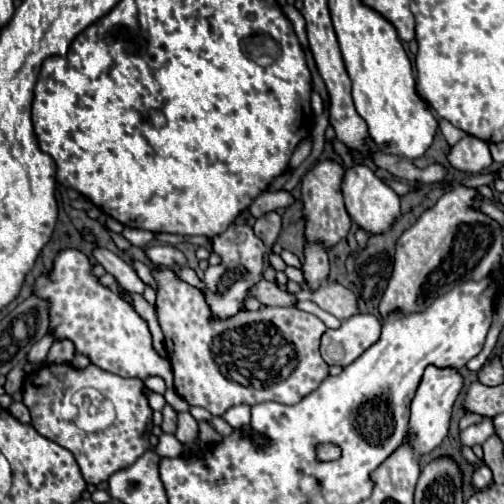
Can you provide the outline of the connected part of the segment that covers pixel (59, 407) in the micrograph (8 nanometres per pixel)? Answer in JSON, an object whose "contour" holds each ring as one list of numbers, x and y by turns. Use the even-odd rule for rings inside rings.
{"contour":[[49,364,25,376,23,404,31,412,33,428,45,438,67,448,75,456,87,484,97,486,99,482,105,482,113,472,133,464,133,460,137,460,137,456,141,456,151,446,149,426,151,426,153,410,147,402,145,384,139,378,119,378,117,374,105,372,97,368,95,364,89,364,83,370,77,370,71,364],[87,386,99,390,103,396,107,396,115,404,117,418,109,428,101,432,85,432,77,428,73,422,77,408,71,404,71,396,77,390,87,388]]}

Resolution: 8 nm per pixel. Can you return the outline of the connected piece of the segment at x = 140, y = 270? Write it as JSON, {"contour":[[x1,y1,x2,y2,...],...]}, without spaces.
{"contour":[[133,262,133,268,135,268,135,272,139,274,139,278,141,278,145,284,151,284,153,288,157,288,157,286,155,286,155,280,153,280,153,276,151,276,151,268,149,268,149,266,145,266,145,264,141,264,141,262]]}

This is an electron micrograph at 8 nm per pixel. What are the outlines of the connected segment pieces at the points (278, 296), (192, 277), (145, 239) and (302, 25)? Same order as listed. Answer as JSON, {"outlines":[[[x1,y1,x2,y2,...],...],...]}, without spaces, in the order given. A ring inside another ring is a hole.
{"outlines":[[[259,280,253,286,253,292,249,292,249,296,257,298,265,306,293,306,295,302,293,294,289,294,287,290,281,290,275,282,267,282,267,280]],[[179,268,177,270,177,274,179,274,179,278,183,278,185,282,189,282,191,286,199,286,201,290,205,290,207,286,205,286,205,282,195,274,195,270,191,270,191,268]],[[125,227,123,228,122,235,133,246,147,246,149,242,153,242,153,232,147,232,147,230,137,230,137,228]],[[286,4,282,7,284,14,287,16,289,21,293,26,293,30,298,37,299,42,301,43,302,47,307,49,308,38,306,33,306,22,301,14,301,12,296,9,293,5]]]}

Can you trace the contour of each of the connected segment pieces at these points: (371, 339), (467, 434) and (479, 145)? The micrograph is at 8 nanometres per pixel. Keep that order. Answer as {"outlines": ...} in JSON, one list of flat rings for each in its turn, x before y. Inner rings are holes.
{"outlines":[[[371,314,351,316,339,328,325,330,325,336,321,336,321,358,329,366,349,366,379,340,379,332,379,318]],[[485,418,481,424,469,426,461,432,461,442,465,446,475,446,475,444,483,444,489,436,493,434,493,424,489,418]],[[469,134,461,138,455,146,449,146,447,160,455,170,467,174,481,174,493,164,489,144]]]}

